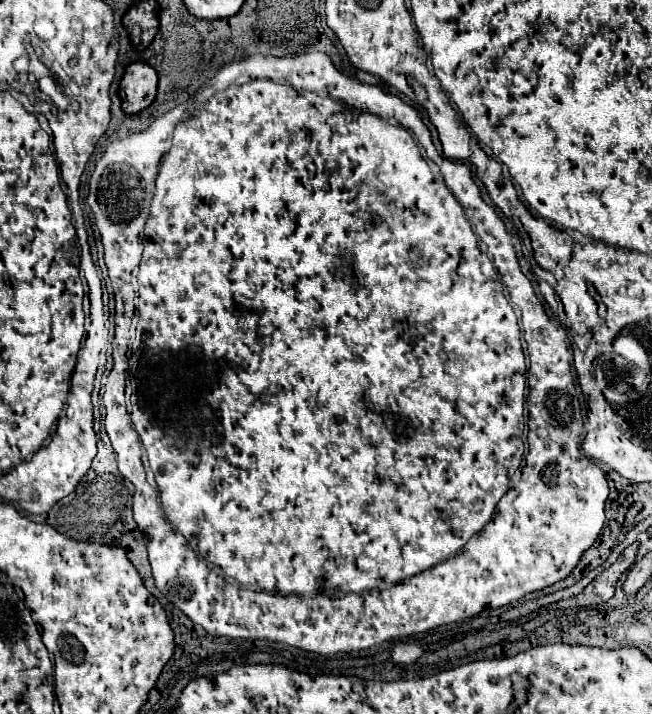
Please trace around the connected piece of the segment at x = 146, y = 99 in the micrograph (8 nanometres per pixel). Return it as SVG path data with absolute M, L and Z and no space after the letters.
M144 61L130 63L120 83L122 109L132 115L148 107L156 97L156 85L158 85L158 75L148 63Z

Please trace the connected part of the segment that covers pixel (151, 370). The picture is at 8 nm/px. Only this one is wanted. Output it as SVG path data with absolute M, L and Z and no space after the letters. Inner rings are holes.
M258 53L258 55L250 55L250 57L242 57L242 59L238 59L238 61L232 61L232 63L228 63L228 65L224 65L224 67L222 67L222 69L220 69L220 71L218 71L218 75L216 75L216 77L214 77L214 91L218 91L218 93L214 93L214 95L212 95L212 97L210 97L210 99L208 99L208 101L206 101L206 103L202 103L202 105L196 105L196 107L194 107L194 109L192 109L192 111L188 111L188 113L186 113L186 115L184 115L184 117L182 117L182 107L174 107L174 109L172 109L172 111L168 111L168 113L164 113L164 115L160 115L160 117L156 117L156 119L154 119L154 123L152 123L152 125L150 125L150 127L148 127L148 129L144 129L144 131L138 131L138 133L130 133L130 135L128 135L128 137L124 137L124 139L116 139L116 141L112 141L112 143L110 143L110 145L108 145L108 147L106 147L106 153L104 153L104 155L102 155L102 159L100 159L100 161L98 161L98 163L96 163L96 169L94 169L94 173L92 173L92 177L90 177L90 195L88 195L88 205L90 205L90 209L92 209L92 213L94 213L94 217L96 217L96 219L94 219L94 221L96 221L96 227L98 227L98 231L100 231L100 241L102 241L102 245L104 245L104 263L106 263L106 267L108 267L108 277L110 277L110 281L112 281L112 289L113 289L113 290L114 290L114 297L115 297L115 298L114 298L114 299L115 299L115 314L114 314L114 321L115 321L115 331L114 331L114 353L112 353L112 357L114 357L114 367L112 367L112 371L110 371L110 375L108 375L108 383L106 383L106 391L104 391L104 407L106 407L106 425L104 425L104 427L106 427L106 433L108 433L108 437L110 437L110 443L112 443L112 447L114 447L114 451L116 451L116 459L118 459L118 469L120 469L120 473L122 473L122 475L124 475L124 477L126 477L126 479L128 479L128 481L130 481L130 483L134 483L134 487L136 487L136 493L134 493L134 521L136 521L136 523L138 523L138 529L140 529L140 531L142 531L142 533L144 533L144 535L146 535L146 539L148 539L148 543L146 543L146 547L148 547L148 559L150 559L150 565L152 565L152 575L154 575L154 581L156 581L156 587L158 587L158 589L160 589L160 593L162 593L162 595L164 595L164 597L166 597L166 599L168 599L168 601L172 601L172 603L174 603L174 605L176 605L176 607L178 607L178 609L180 609L180 611L182 611L182 613L184 613L184 615L186 615L186 617L188 617L188 619L192 619L192 621L194 621L194 623L196 623L196 625L200 625L200 627L204 627L204 629L206 629L206 633L208 633L208 635L224 635L224 637L232 637L232 639L272 639L272 641L282 641L282 643L288 643L288 645L292 645L292 647L298 647L298 649L304 649L304 651L316 651L316 653L322 653L322 655L334 655L334 653L348 653L348 651L360 651L360 649L368 649L368 647L374 647L374 645L380 645L380 643L384 643L384 641L390 641L390 639L400 639L400 637L408 637L408 635L414 635L414 633L424 633L424 631L430 631L430 629L434 629L434 627L438 627L438 625L448 625L448 623L454 623L454 621L460 621L460 619L466 619L466 617L474 617L474 615L478 615L478 613L480 613L480 611L484 611L484 609L498 609L498 607L504 607L504 605L510 605L510 603L514 603L514 601L518 601L518 599L520 599L520 597L524 597L524 595L528 595L528 593L534 593L534 591L540 591L540 589L544 589L544 587L550 587L550 585L554 585L554 583L558 583L558 581L562 581L562 579L566 579L566 577L568 577L568 575L570 575L570 573L572 573L572 569L574 569L574 567L576 567L576 565L578 565L578 561L580 561L580 557L582 557L582 553L584 553L584 551L586 551L586 549L590 549L590 547L592 547L592 543L594 543L594 541L596 541L596 539L598 539L598 535L600 535L600 531L602 531L602 527L604 527L604 505L606 505L606 499L608 499L608 483L606 483L606 477L604 477L604 473L602 473L602 469L600 469L600 467L598 467L598 465L596 465L596 463L594 463L594 461L590 461L590 459L586 459L586 457L584 457L584 453L582 453L582 449L580 449L580 443L582 443L582 429L584 429L584 421L582 421L582 411L580 411L580 401L578 401L578 393L576 393L576 385L574 385L574 377L572 377L572 371L570 371L570 361L572 361L572 347L570 347L570 341L569 341L569 338L568 338L568 334L567 334L567 331L566 331L566 330L564 330L564 328L562 328L562 327L561 327L561 325L555 325L555 323L556 323L556 324L557 324L557 320L556 320L556 319L553 319L553 318L549 318L549 317L548 317L548 315L546 315L546 313L544 313L544 307L542 307L542 303L540 303L540 301L538 301L538 297L536 297L536 293L534 293L534 289L532 289L532 283L530 283L530 281L528 281L528 277L526 277L526 275L524 275L524 273L522 273L522 271L520 271L520 265L518 265L518 259L516 259L516 253L514 253L514 247L512 247L512 243L510 243L510 235L508 235L508 233L506 233L506 229L504 229L504 223L502 223L502 219L500 219L500 217L498 217L498 215L496 215L496 211L494 211L494 209L492 209L492 207L490 207L490 205L486 205L486 203L484 203L484 201L482 201L482 197L480 197L480 189L478 189L478 185L476 185L476 183L474 183L474 179L472 179L472 173L470 173L470 167L468 167L468 165L466 165L466 163L460 163L460 167L458 167L458 163L456 163L456 161L450 161L450 159L446 159L446 157L442 157L442 155L438 155L438 151L436 151L436 149L434 149L434 143L432 143L432 139L430 139L430 131L428 131L428 127L426 127L426 125L424 125L424 123L422 123L422 119L420 119L420 115L418 115L418 111L416 111L416 109L414 109L414 107L412 107L412 105L408 105L408 103L404 103L404 101L402 101L402 99L400 99L400 97L396 97L396 95L390 95L390 93L384 93L384 91L382 91L382 89L380 89L380 87L376 87L376 85L368 85L368 83L360 83L360 81L356 81L356 79L352 79L352 77L348 77L348 75L344 75L344 73L340 73L340 71L338 71L338 69L336 69L336 67L334 67L334 63L332 63L332 59L330 59L330 57L328 57L328 55L326 55L326 53L306 53L306 55L300 55L300 57L272 57L272 55L262 55L262 53ZM310 91L326 91L326 93L328 93L328 95L330 95L330 97L334 97L334 99L338 99L338 101L340 101L340 103L338 103L338 101L334 101L334 99L330 99L330 97L320 97L320 95L316 95L316 93L310 93ZM246 313L258 313L258 315L256 315L256 317L258 317L258 321L256 321L256 333L250 333L250 329L252 329L252 325L248 325L248 323L246 323ZM126 371L129 371L129 372L130 372L130 374L129 374L129 381L130 381L130 380L132 380L132 391L134 391L134 393L132 393L132 407L134 407L134 419L132 419L132 421L130 421L130 415L128 415L128 411L126 411L126 403L124 403L124 385L126 385L126 386L127 386L127 383L128 383L128 373L127 373L127 379L126 379ZM525 426L528 426L528 427L530 427L530 431L528 431L528 455L526 455L526 465L524 465L524 469L522 469L522 477L520 477L520 481L518 481L518 483L516 483L516 487L512 487L512 489L510 489L510 491L508 491L508 483L510 483L510 477L512 477L512 473L514 473L514 471L516 471L516 469L518 469L518 467L520 467L520 461L522 461L522 455L524 455L524 441L522 441L522 434L523 434L523 431L524 431L524 428L525 428ZM140 442L141 442L141 444L142 444L142 445L143 445L143 447L144 447L144 449L145 449L145 454L146 454L146 455L147 455L147 460L142 460L142 461L140 461L140 447L142 447L142 445L140 445ZM164 513L166 513L166 517L168 517L168 521L170 521L170 523L172 523L172 525L174 525L174 527L176 527L176 529L178 529L178 531L180 531L180 533L182 533L182 535L184 535L184 537L186 537L186 539L188 539L188 542L186 542L186 539L184 539L184 537L182 537L182 535L180 535L180 533L176 533L176 531L174 531L174 529L172 529L172 525L170 525L170 523L168 523L168 521L166 521L166 519L164 519ZM380 583L398 583L398 585L394 585L394 587L390 587L390 589L386 589L386 591L380 591L380 593L378 593L378 595L370 595L370 593L362 593L362 595L356 595L356 593L360 593L360 591L368 591L368 589L376 589L376 587L378 587L378 585L380 585ZM334 591L346 591L346 595L344 595L344 597L340 597L340 599L338 599L338 597L336 597L336 599L334 599L334 597L326 597L326 595L330 595L330 593L334 593Z

